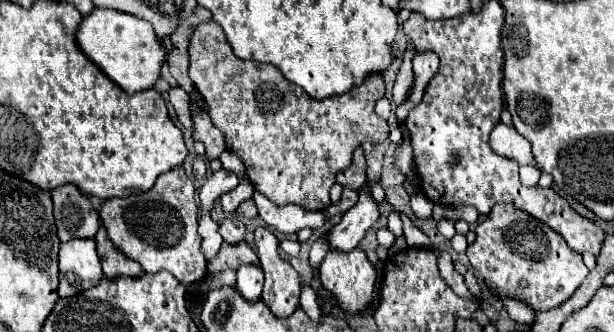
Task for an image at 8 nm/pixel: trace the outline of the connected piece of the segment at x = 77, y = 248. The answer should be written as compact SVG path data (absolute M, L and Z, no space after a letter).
M70 239L60 245L58 295L70 297L94 287L102 277L94 239Z

